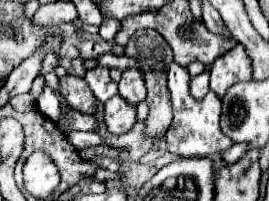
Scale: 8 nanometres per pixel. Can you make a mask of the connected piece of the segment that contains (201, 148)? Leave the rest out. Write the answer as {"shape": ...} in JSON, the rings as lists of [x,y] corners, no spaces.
{"shape":[[[177,63],[169,65],[167,85],[171,91],[173,121],[167,129],[167,149],[181,157],[207,157],[213,153],[221,153],[233,147],[233,141],[223,135],[219,117],[221,117],[221,99],[215,93],[207,93],[201,101],[193,99],[189,90],[189,71]]]}

